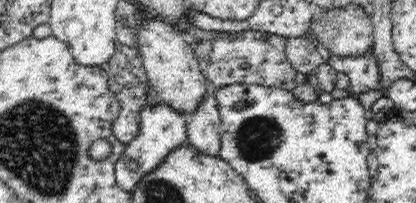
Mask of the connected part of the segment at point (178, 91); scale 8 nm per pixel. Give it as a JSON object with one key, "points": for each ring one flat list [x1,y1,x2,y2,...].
{"points":[[160,18,143,23,135,34,148,82,155,87,158,100,168,102,173,108,181,110,181,114,191,114,197,104,201,104,203,94,207,94,212,85,200,69,199,59,194,53,190,39]]}

